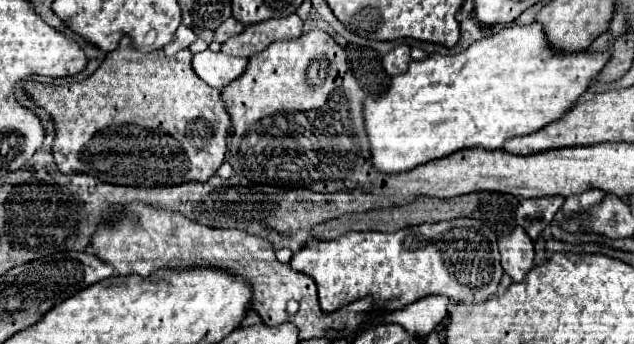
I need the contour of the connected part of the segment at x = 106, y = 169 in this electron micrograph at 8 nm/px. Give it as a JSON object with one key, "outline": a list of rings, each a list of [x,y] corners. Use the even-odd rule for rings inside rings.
{"outline":[[[122,37],[118,49],[110,51],[104,59],[104,63],[94,71],[94,75],[90,75],[88,79],[80,81],[80,83],[70,83],[70,85],[50,85],[50,83],[38,83],[38,81],[26,81],[24,85],[26,93],[32,95],[32,99],[44,107],[54,123],[56,123],[56,139],[54,139],[54,161],[60,167],[60,171],[68,173],[68,171],[82,171],[88,175],[96,175],[100,181],[104,183],[114,183],[114,185],[134,185],[134,187],[152,187],[152,185],[180,185],[186,181],[206,181],[210,179],[216,169],[224,163],[224,155],[226,155],[226,141],[228,141],[228,133],[230,133],[230,115],[222,103],[222,95],[220,89],[212,89],[210,85],[206,85],[194,71],[192,71],[192,51],[184,49],[178,51],[178,55],[174,57],[166,57],[162,49],[158,51],[150,51],[150,53],[140,53],[138,49],[132,47],[130,37]]]}

